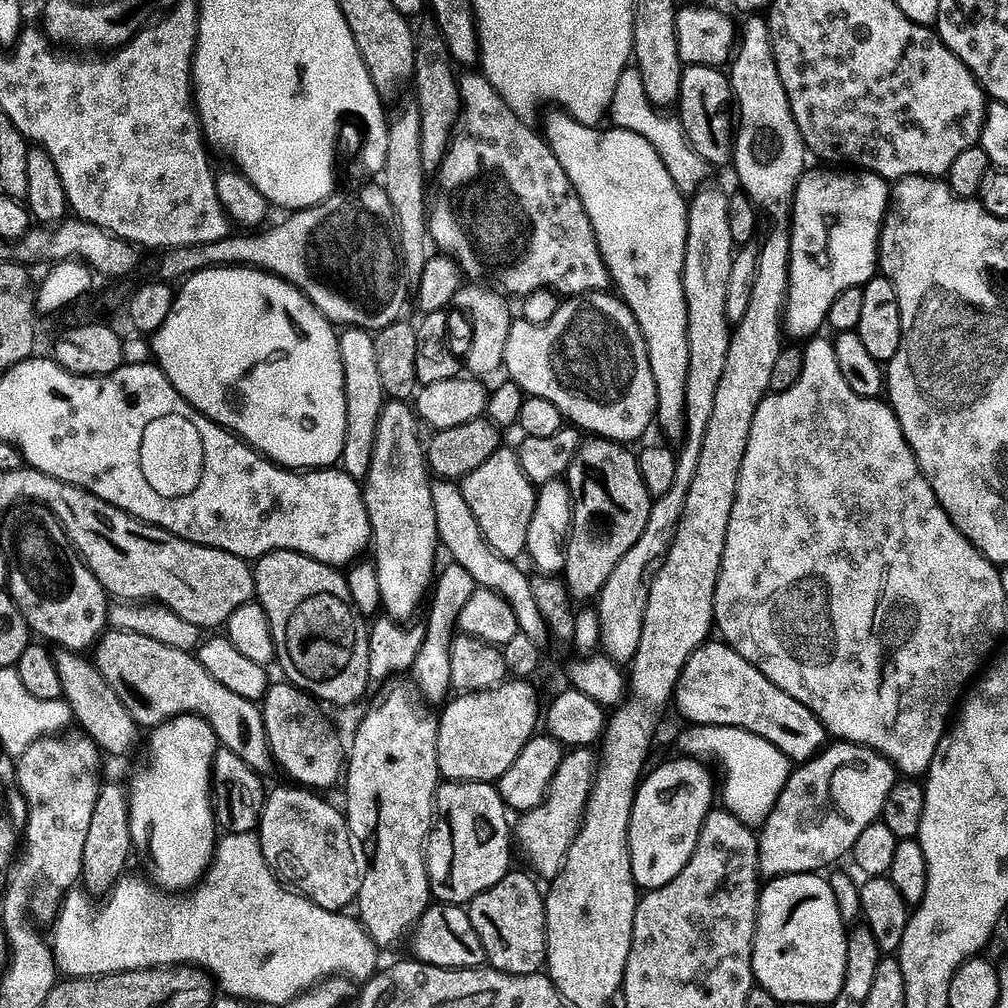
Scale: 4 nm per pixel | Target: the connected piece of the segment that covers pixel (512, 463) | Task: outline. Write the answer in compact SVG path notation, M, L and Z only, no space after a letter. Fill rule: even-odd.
M499 450L482 466L478 466L469 476L464 477L462 487L466 502L470 502L470 510L474 510L474 518L478 518L478 528L482 530L484 539L488 542L488 547L510 561L519 561L521 559L519 556L522 556L528 542L528 527L536 509L538 495L534 485L525 478L524 471L520 468L519 459L513 453L511 456L506 450Z

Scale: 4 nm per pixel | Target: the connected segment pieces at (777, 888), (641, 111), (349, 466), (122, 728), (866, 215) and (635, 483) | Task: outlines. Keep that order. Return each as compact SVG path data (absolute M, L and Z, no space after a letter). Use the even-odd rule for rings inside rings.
M820 874L787 875L765 884L759 893L756 941L752 943L755 983L781 1005L839 1001L844 990L849 933L827 879Z
M639 67L627 68L622 74L622 78L618 78L618 90L614 90L610 109L611 123L615 127L630 130L634 134L646 138L646 142L650 142L650 146L654 146L654 150L658 150L658 154L662 158L666 170L670 170L670 178L674 178L678 190L685 194L692 194L707 181L704 179L710 172L710 165L694 150L694 146L684 134L684 127L680 125L679 119L675 115L668 115L672 114L665 114L650 102Z
M353 326L340 336L340 357L344 367L344 389L346 390L346 442L342 457L344 472L355 478L367 477L372 466L372 455L376 446L376 431L380 415L386 403L382 377L378 374L378 350L371 332Z
M68 654L65 657L65 660L59 661L60 677L68 705L72 707L75 723L96 743L101 753L108 755L109 752L112 756L126 755L136 740L136 732L138 733L135 718L126 710L118 694L109 686L91 659L80 654Z
M828 170L832 172L812 172L805 171L804 175L796 181L796 194L791 201L792 208L792 228L790 227L790 239L792 242L792 257L788 267L788 303L786 305L787 315L808 316L808 328L812 334L816 334L820 327L824 328L828 311L838 297L851 288L861 288L871 282L872 277L877 275L880 263L880 232L884 229L884 217L887 216L890 207L890 184L883 180L881 176L875 176L872 172L861 172L859 170Z
M600 442L596 452L588 456L592 476L580 472L576 476L576 497L572 505L572 531L568 533L562 580L573 601L595 601L606 586L614 566L642 538L653 501L640 473L635 455L618 443Z

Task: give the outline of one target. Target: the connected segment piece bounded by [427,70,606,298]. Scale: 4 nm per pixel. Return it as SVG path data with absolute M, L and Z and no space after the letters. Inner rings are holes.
M472 70L469 76L459 77L461 114L459 116L458 127L454 133L454 139L449 147L447 156L444 157L443 164L439 165L440 189L436 192L436 201L431 201L431 211L427 213L428 235L434 241L436 239L437 249L447 250L454 257L456 263L465 273L476 272L485 264L488 268L497 268L504 275L504 284L519 298L531 296L533 292L541 290L551 290L561 297L567 298L582 295L601 287L600 284L606 280L606 269L604 260L600 256L600 247L596 245L596 236L592 233L592 224L588 221L582 202L578 194L572 189L570 178L566 170L554 158L552 147L548 145L547 139L540 136L531 128L531 123L525 122L509 104L501 98L498 90L490 86L488 79L479 71Z

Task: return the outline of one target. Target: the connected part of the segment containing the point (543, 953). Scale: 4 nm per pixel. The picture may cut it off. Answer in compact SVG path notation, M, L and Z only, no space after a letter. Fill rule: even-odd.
M509 871L498 886L478 894L466 911L473 931L482 938L486 961L495 971L511 976L535 976L545 967L548 958L544 896L530 877L516 871Z

